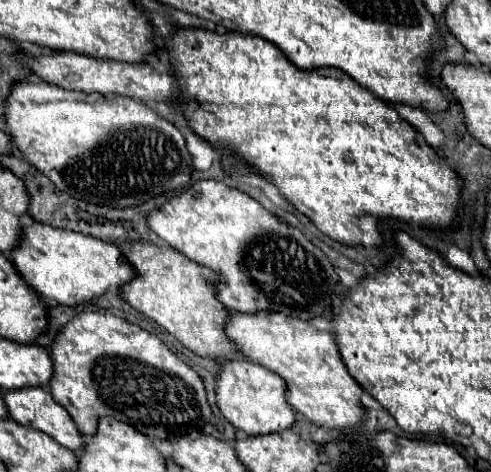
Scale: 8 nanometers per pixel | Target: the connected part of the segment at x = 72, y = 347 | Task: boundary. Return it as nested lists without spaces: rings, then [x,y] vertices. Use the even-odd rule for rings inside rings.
[[[92,311],[76,315],[56,335],[50,355],[54,361],[54,377],[50,381],[52,397],[72,415],[76,427],[80,427],[80,433],[84,437],[96,435],[96,427],[102,417],[124,421],[152,441],[172,439],[172,435],[196,433],[196,425],[204,427],[212,419],[212,409],[200,375],[184,361],[180,361],[156,335],[150,335],[146,329],[132,325],[120,317],[106,313],[100,315]]]

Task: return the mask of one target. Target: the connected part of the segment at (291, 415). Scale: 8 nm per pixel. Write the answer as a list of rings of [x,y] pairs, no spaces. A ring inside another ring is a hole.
[[[232,359],[224,363],[216,377],[216,399],[222,415],[246,435],[268,435],[272,431],[290,429],[296,423],[296,411],[288,403],[286,395],[288,389],[280,375],[246,359]]]

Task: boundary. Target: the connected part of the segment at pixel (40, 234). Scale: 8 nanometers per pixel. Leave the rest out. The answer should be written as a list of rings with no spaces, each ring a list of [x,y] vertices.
[[[34,223],[24,227],[20,245],[10,253],[16,263],[18,273],[24,281],[46,301],[56,301],[62,305],[80,305],[102,297],[112,287],[122,287],[136,277],[136,269],[128,265],[124,253],[94,235],[54,229],[44,223]]]

